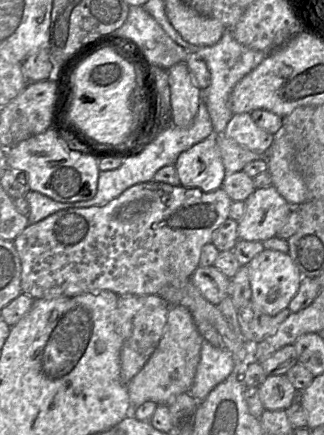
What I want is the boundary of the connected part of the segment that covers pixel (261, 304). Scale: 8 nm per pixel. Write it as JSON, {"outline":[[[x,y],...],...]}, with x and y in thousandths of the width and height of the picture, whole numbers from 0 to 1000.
{"outline":[[[815,572],[762,609],[775,657],[775,697],[796,715],[849,724],[889,708],[923,667],[932,632],[889,582]]]}

